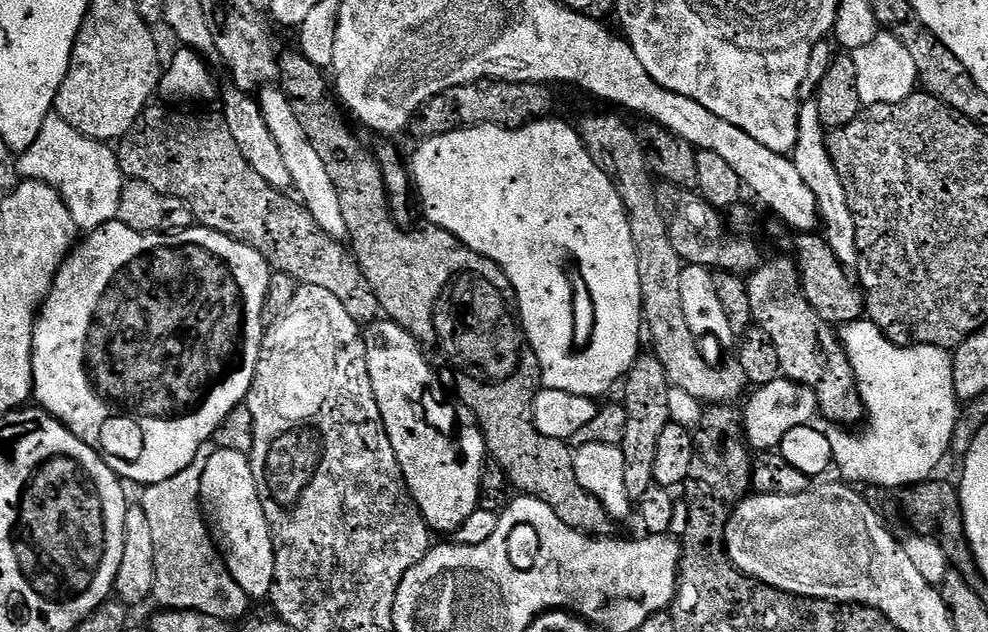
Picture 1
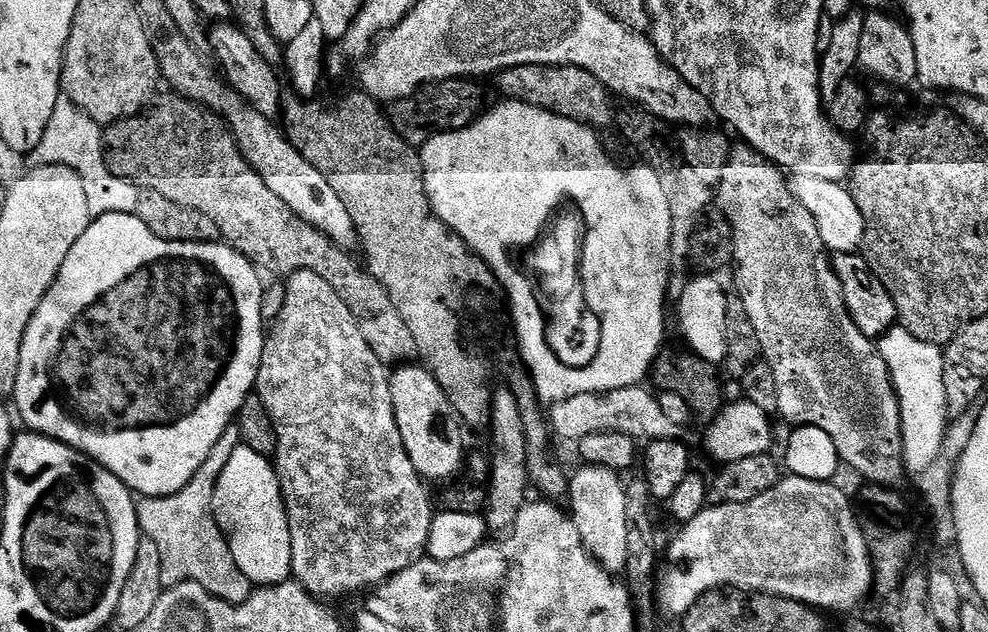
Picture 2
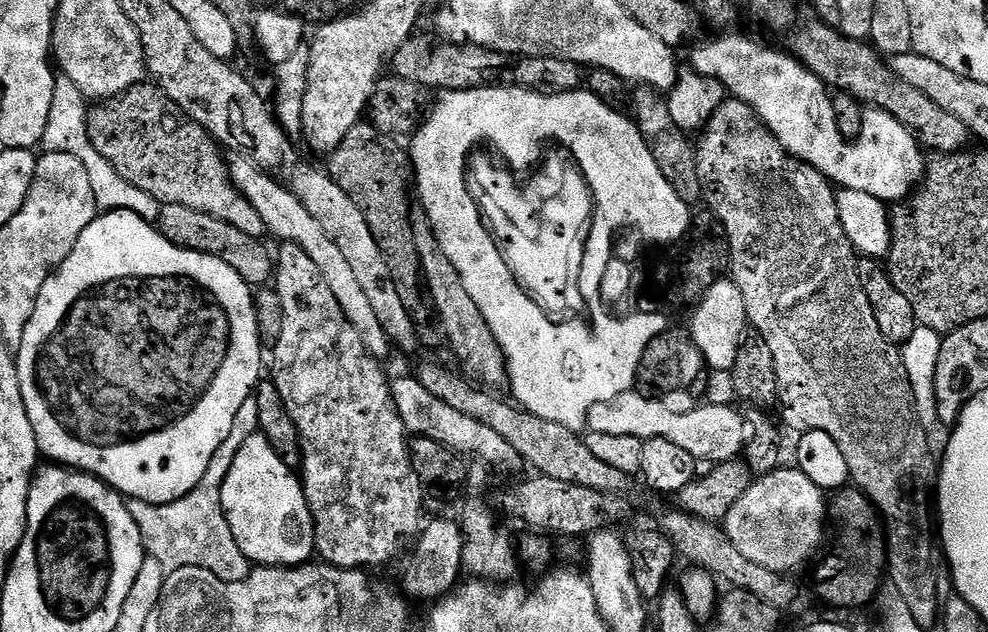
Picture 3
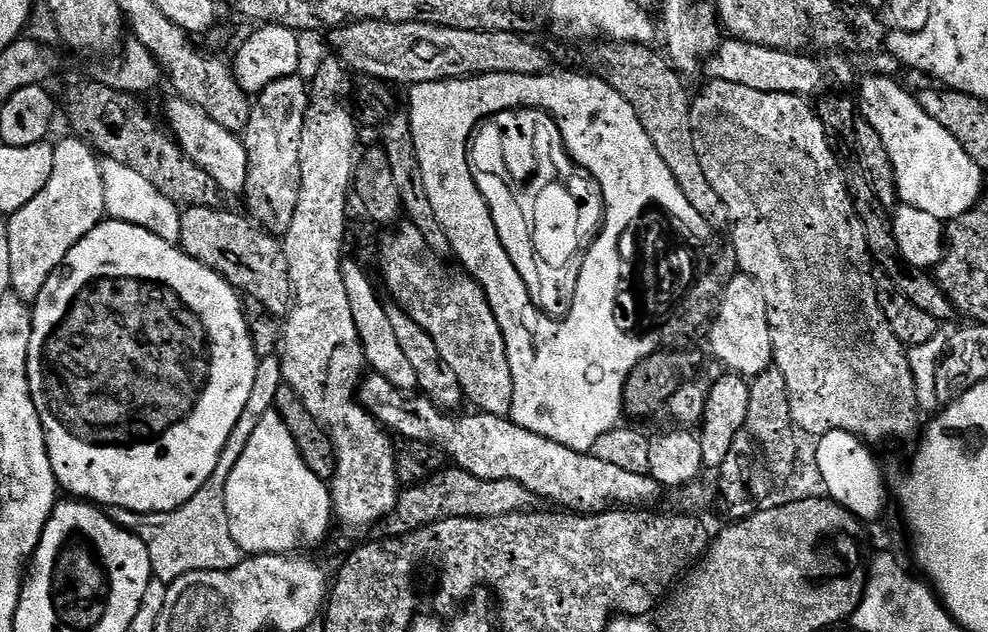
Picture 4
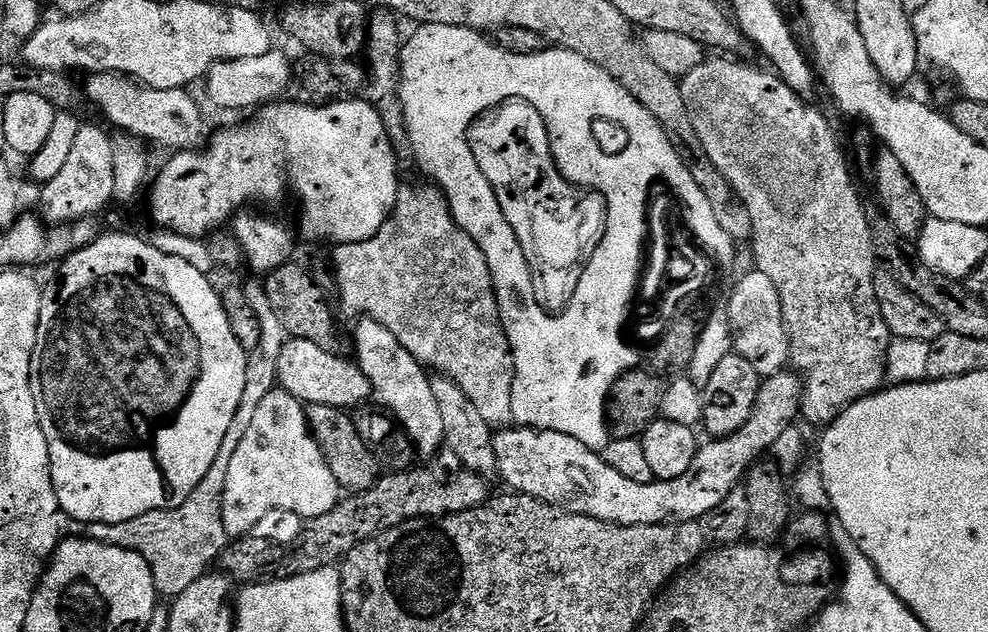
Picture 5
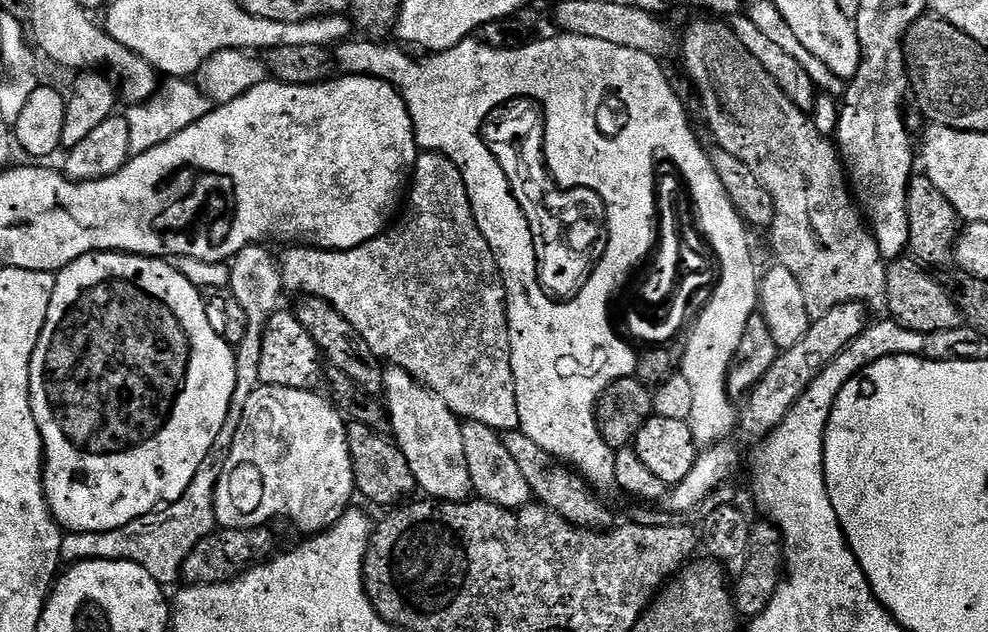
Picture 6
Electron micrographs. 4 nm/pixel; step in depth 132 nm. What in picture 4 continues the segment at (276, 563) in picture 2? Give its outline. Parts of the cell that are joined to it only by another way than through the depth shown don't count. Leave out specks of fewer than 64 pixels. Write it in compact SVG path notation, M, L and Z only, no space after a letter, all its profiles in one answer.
M274 410L262 414L262 422L258 422L254 434L250 434L250 442L246 442L246 450L242 450L242 458L238 458L238 466L234 466L234 470L230 470L230 478L226 482L226 518L230 518L230 534L234 538L234 542L238 542L241 553L257 556L296 554L299 553L299 548L312 548L323 540L324 535L328 532L328 527L334 524L332 493L329 485L320 480L318 474L314 474L314 470L310 470L310 466L306 466L306 462L294 442L294 436L290 434L290 430L286 430L286 422L282 422L282 418Z

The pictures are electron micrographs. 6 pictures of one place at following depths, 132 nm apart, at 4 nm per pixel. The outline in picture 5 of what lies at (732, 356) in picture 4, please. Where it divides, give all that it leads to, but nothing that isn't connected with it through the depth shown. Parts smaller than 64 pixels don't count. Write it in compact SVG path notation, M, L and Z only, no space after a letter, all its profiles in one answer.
M753 269L736 286L726 313L734 337L735 351L754 366L762 378L783 371L791 359L791 344L784 325L780 294L773 279Z

